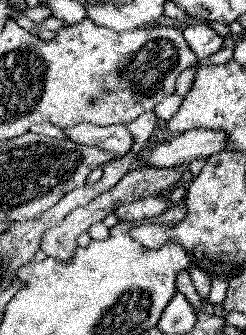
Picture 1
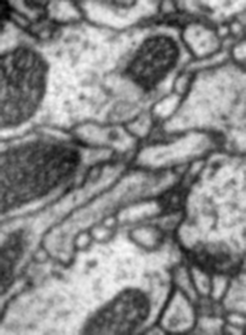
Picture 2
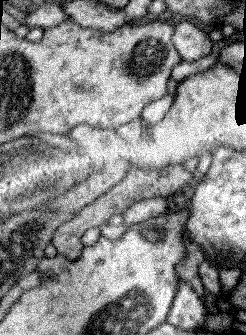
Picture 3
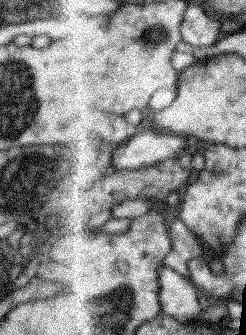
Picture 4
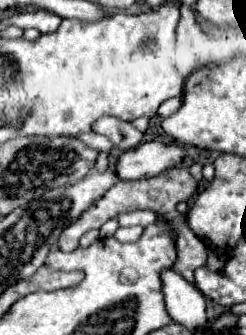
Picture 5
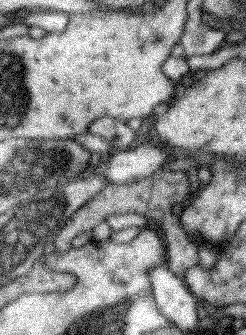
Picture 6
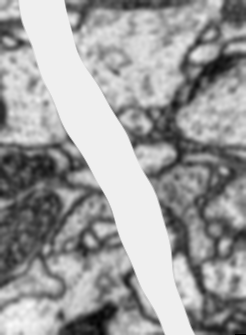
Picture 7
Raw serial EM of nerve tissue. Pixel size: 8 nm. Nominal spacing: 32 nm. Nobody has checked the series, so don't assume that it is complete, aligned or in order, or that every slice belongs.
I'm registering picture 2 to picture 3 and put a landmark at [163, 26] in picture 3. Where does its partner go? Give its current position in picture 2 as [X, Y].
[171, 23]

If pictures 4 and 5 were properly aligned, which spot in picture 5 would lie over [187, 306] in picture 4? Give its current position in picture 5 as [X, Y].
[195, 314]

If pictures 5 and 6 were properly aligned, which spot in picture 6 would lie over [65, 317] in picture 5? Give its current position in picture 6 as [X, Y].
[58, 318]

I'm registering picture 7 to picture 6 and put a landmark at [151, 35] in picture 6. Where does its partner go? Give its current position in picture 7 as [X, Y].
[179, 23]

